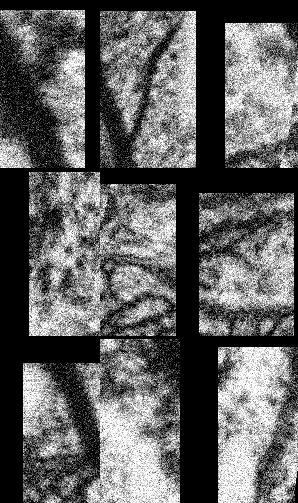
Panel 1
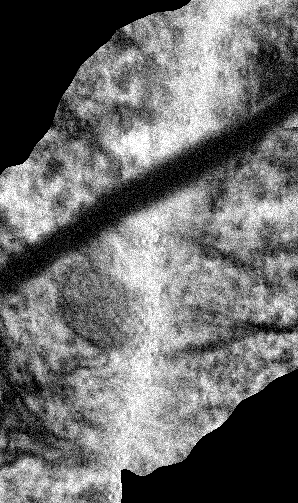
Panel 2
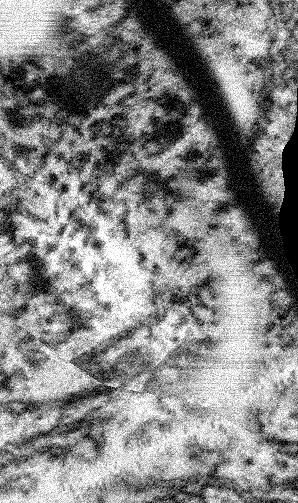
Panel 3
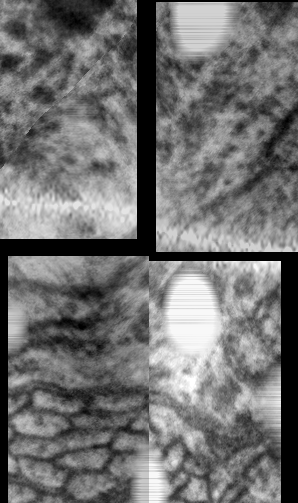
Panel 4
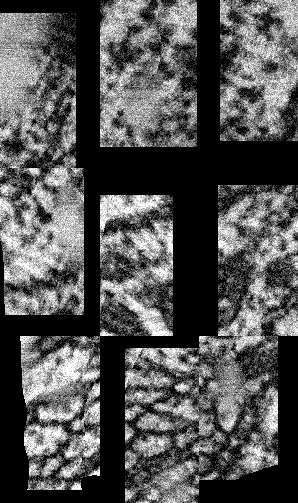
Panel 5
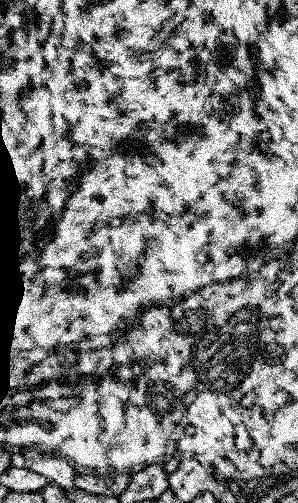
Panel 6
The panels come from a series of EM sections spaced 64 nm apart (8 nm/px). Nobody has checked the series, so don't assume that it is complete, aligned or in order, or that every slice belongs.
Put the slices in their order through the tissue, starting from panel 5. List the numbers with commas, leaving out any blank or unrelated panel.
5, 4, 3, 2, 1, 6

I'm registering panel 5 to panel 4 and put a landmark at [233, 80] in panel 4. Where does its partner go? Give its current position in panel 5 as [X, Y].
[265, 11]

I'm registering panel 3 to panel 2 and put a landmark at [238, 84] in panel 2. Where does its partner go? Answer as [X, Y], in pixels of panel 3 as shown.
[56, 127]

